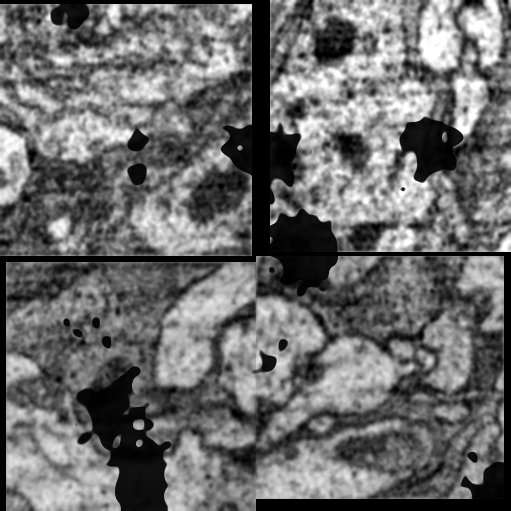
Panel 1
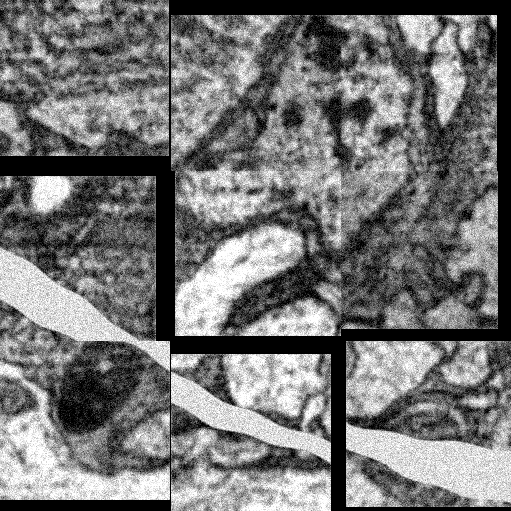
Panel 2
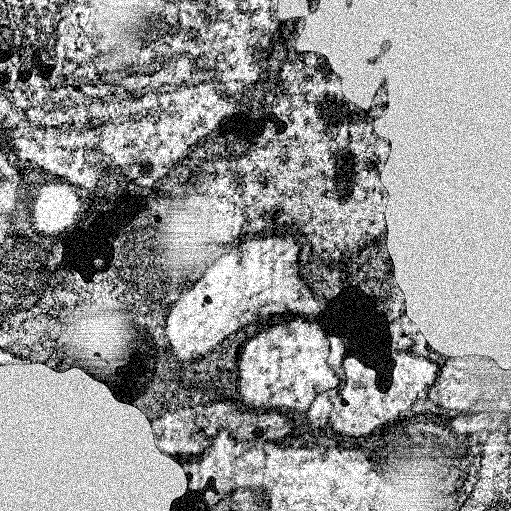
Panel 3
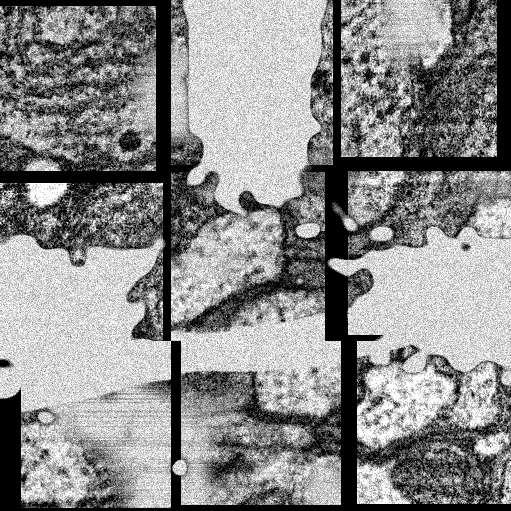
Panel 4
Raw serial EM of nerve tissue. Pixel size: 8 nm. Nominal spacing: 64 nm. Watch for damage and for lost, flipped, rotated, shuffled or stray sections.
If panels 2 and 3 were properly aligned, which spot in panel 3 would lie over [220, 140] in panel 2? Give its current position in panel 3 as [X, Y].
[214, 140]

